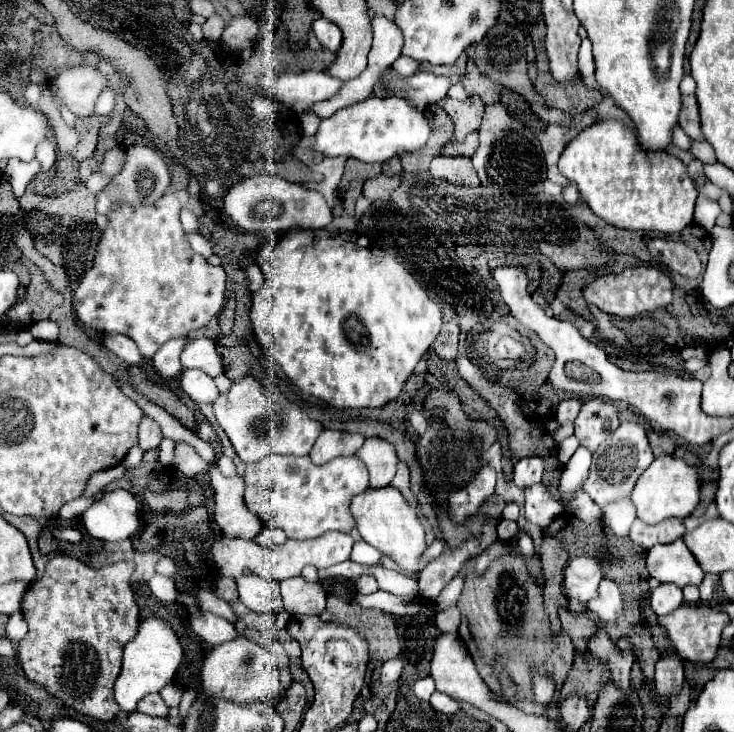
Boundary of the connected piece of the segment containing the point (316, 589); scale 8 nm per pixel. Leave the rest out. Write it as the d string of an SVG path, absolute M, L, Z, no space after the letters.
M302 575L280 581L284 609L292 615L320 615L326 605L322 585L308 583Z

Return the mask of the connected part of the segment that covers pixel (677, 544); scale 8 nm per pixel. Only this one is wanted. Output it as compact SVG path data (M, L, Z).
M682 539L648 549L646 567L650 577L658 579L660 583L674 583L678 587L700 585L704 577L704 571Z

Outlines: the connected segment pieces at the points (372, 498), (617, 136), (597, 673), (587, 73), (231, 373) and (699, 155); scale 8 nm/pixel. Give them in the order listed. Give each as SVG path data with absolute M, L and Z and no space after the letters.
M390 485L380 489L370 487L354 495L350 501L350 513L356 521L356 529L360 531L366 543L380 549L384 555L396 561L408 575L416 575L422 569L422 565L418 563L418 557L426 549L424 529L416 519L416 511L406 503L406 499L396 487L390 487Z
M598 121L580 131L558 159L560 173L578 187L580 199L606 223L630 231L680 233L694 219L698 191L688 177L686 165L670 153L646 161L634 133L620 121Z
M576 653L572 671L566 677L566 683L560 693L564 699L570 695L582 695L594 707L598 695L606 687L606 681L610 681L610 671L606 669L606 665L596 661L590 653L588 655Z
M582 39L580 51L578 51L578 65L584 79L594 75L594 61L592 61L592 43L588 39Z
M214 341L214 343L216 343L218 355L222 357L224 371L232 381L236 381L238 377L244 377L244 375L254 375L254 377L260 375L262 367L244 343L238 343L234 347L222 347L218 341Z
M692 141L692 155L694 155L696 159L700 159L702 163L710 163L710 165L718 163L718 159L716 159L716 155L714 155L714 149L712 149L706 141L702 141L702 143Z

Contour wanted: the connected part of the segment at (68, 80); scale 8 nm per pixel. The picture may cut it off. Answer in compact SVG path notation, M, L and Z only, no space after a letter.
M78 65L62 71L50 83L60 89L60 97L76 117L90 117L98 95L108 87L108 77L96 67Z

